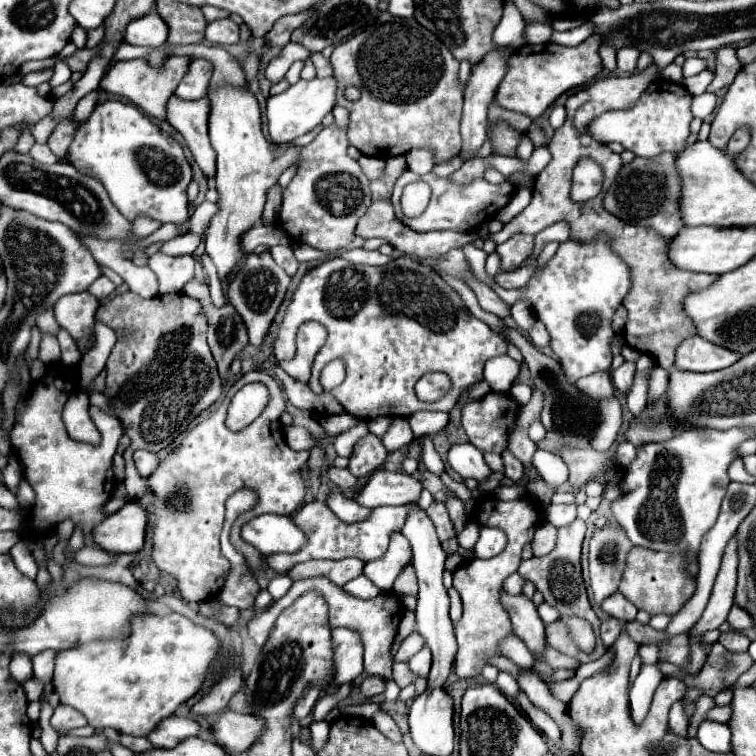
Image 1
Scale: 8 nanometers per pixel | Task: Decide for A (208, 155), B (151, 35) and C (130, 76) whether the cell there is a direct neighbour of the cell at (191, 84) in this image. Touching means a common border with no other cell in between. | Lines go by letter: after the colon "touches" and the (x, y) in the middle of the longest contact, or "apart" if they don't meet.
A: touches (188, 99)
B: apart
C: touches (183, 74)

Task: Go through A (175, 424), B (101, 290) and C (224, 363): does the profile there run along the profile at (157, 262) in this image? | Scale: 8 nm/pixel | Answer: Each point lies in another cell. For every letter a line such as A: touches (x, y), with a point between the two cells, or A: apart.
A: touches (171, 292)
B: apart
C: touches (188, 281)

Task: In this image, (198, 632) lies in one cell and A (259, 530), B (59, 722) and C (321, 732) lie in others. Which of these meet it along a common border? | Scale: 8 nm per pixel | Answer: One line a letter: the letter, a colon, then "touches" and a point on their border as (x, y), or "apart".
A: apart
B: touches (76, 709)
C: apart

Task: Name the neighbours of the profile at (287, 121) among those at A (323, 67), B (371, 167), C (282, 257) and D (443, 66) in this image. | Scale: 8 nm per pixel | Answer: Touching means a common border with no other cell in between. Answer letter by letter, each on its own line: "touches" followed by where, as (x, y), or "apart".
A: touches (324, 77)
B: apart
C: apart
D: touches (337, 87)

